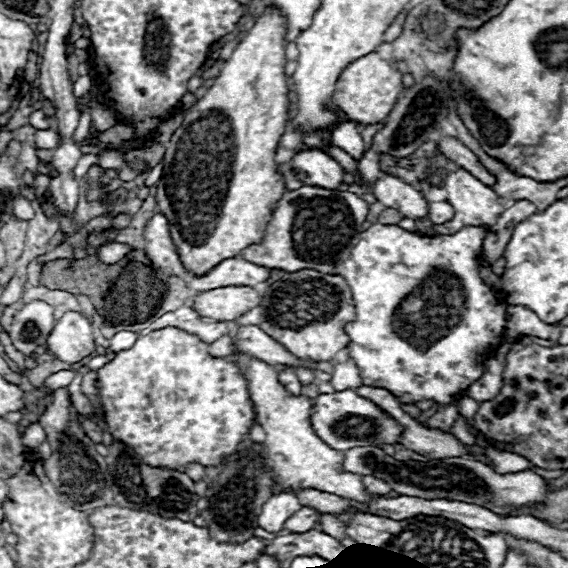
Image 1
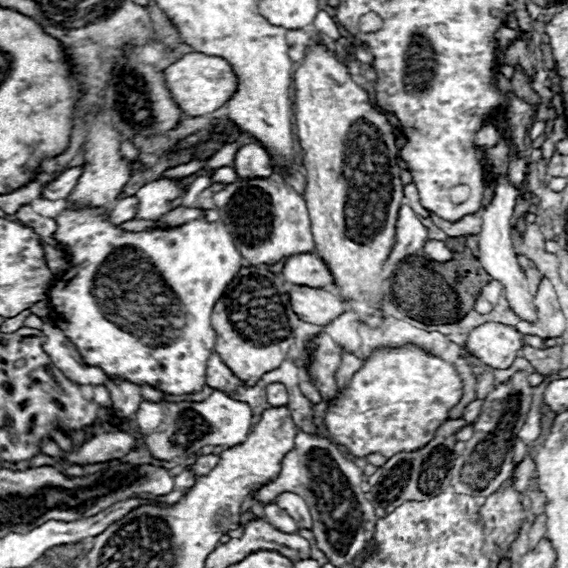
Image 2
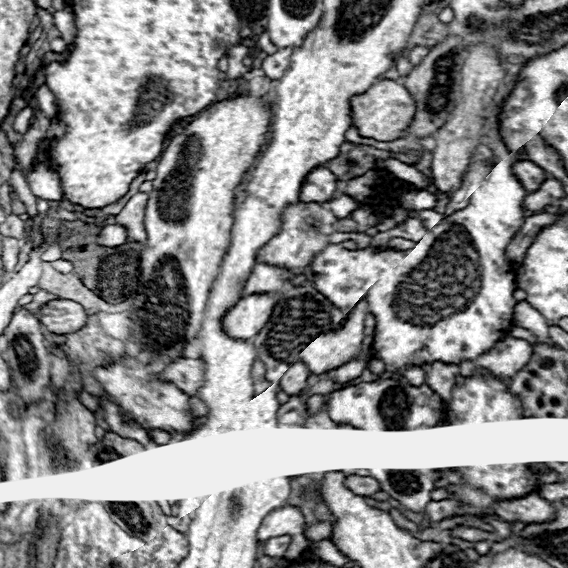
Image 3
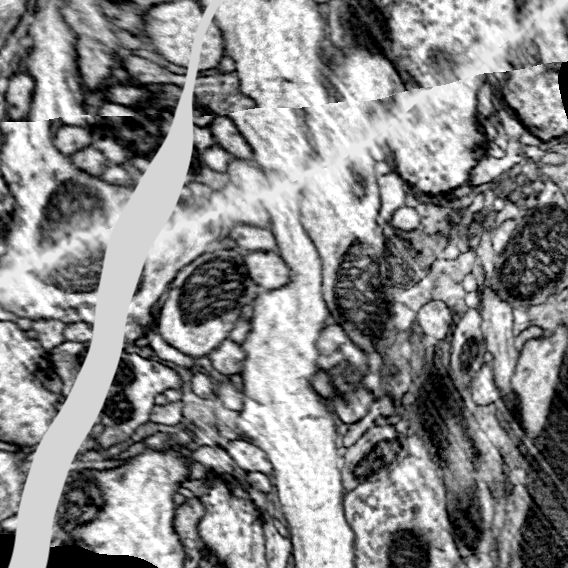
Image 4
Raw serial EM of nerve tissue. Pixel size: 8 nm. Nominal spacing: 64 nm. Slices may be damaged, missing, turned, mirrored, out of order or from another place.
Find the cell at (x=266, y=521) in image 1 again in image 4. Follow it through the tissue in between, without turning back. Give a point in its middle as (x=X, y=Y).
(x=245, y=456)

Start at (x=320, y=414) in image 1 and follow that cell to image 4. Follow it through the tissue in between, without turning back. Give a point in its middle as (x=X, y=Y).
(x=122, y=384)

